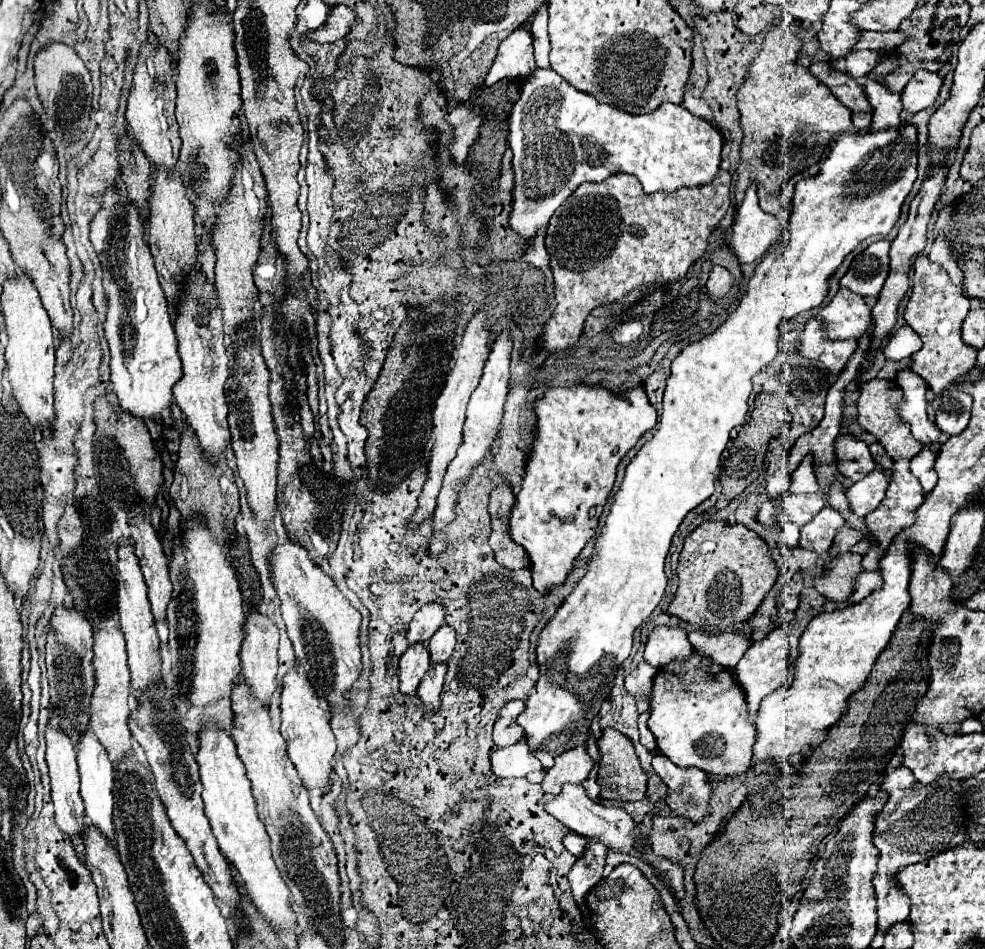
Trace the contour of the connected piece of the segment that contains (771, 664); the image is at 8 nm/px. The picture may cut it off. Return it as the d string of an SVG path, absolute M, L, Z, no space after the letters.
M778 627L778 629L770 631L762 641L750 645L748 651L744 653L744 657L740 659L740 663L736 665L738 679L740 679L740 683L744 685L744 691L746 691L748 715L750 715L752 723L756 721L760 701L768 693L776 691L778 687L782 687L786 683L786 679L788 679L788 655L790 655L790 649L788 649L788 629L786 627Z

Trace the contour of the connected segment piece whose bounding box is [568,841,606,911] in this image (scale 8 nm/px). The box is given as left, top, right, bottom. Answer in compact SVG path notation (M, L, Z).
M590 841L586 853L574 863L572 871L568 873L568 881L572 887L574 899L582 907L582 911L588 911L584 899L590 893L590 889L602 879L604 865L606 863L602 863L602 845Z

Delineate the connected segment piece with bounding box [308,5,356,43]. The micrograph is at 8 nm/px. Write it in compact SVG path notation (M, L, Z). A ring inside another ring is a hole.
M336 5L336 7L332 7L326 25L316 29L314 33L310 31L308 37L318 43L334 43L338 39L344 39L354 25L356 25L354 9L348 5Z

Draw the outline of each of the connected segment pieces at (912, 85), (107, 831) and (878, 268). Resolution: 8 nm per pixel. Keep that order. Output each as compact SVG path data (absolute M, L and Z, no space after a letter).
M916 71L914 77L908 81L908 85L902 89L902 111L900 119L906 121L910 115L916 115L918 111L932 107L942 87L942 79L938 73L932 71Z
M88 729L86 735L82 735L80 743L78 743L78 771L80 771L80 779L82 779L82 787L80 787L80 795L86 803L86 817L88 821L112 843L116 843L116 829L114 829L114 819L112 819L112 811L114 811L114 799L112 799L112 787L114 787L114 771L112 771L112 763L106 755L106 749L98 743L96 735Z
M888 241L872 243L852 261L848 273L840 279L840 285L862 297L876 297L888 277L888 251Z

